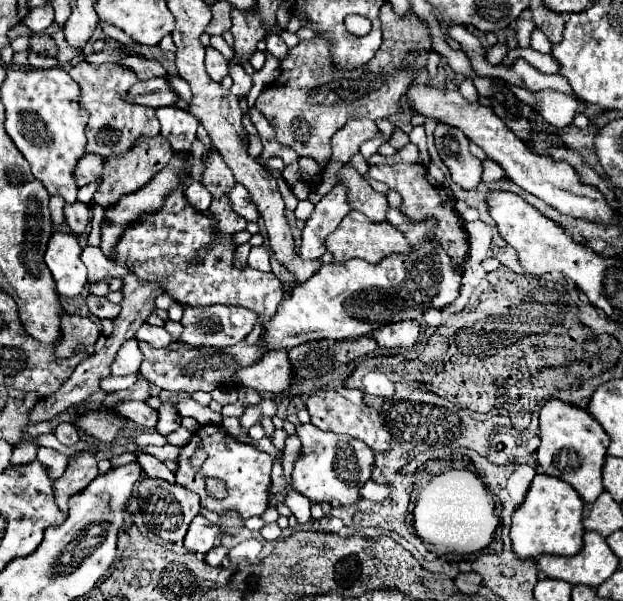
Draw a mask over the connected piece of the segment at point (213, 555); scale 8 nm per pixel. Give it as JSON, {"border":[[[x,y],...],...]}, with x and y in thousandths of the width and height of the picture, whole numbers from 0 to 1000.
{"border":[[[345,910],[345,913],[339,913],[339,920],[332,920],[329,923],[329,937],[335,937],[339,943],[352,943],[355,937],[358,937],[358,930],[364,927],[364,913],[361,910]]]}

